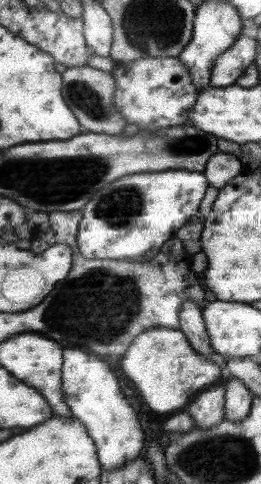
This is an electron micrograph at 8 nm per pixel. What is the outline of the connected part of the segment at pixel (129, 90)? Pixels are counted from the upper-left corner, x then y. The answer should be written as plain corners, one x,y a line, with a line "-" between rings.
141,57
137,61
121,64
116,63
115,71
111,72
115,80
113,106
121,113
125,122
137,125
141,133
165,128
177,127
187,123
191,108
199,99
195,83
191,83
190,73
183,66
181,59
176,57

